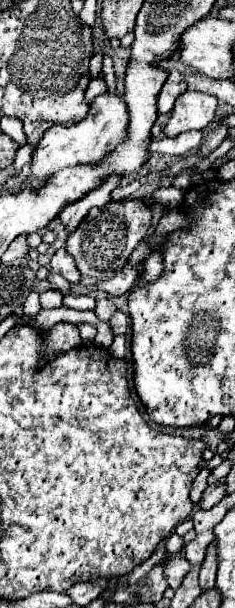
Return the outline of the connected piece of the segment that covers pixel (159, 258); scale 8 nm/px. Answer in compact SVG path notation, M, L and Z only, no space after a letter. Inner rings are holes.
M155 250L155 252L151 252L151 256L145 260L143 278L137 280L137 282L133 284L133 288L139 288L139 286L149 284L149 282L157 280L161 274L163 274L163 252L161 252L161 250Z

